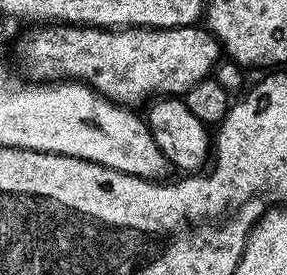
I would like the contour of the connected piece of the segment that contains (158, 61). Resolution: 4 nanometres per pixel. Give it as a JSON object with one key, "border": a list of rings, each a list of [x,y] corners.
{"border":[[[45,24],[30,30],[33,31],[17,46],[17,58],[22,66],[20,69],[30,79],[42,84],[52,84],[58,80],[84,82],[105,98],[130,108],[140,107],[144,98],[153,100],[158,96],[184,96],[188,90],[195,88],[195,84],[199,84],[199,80],[210,77],[223,58],[221,43],[208,29],[197,24],[166,30],[149,30],[146,26],[103,30],[99,26]]]}

